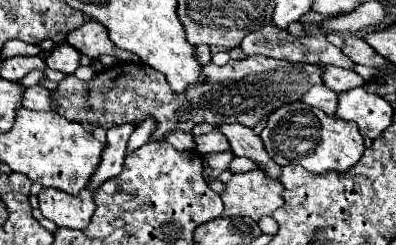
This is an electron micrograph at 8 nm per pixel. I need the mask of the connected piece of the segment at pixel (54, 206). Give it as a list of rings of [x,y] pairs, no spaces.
[[[43,187],[37,197],[43,217],[53,221],[57,227],[83,229],[95,211],[93,193],[89,189],[81,189],[81,193],[69,195],[59,189]]]

